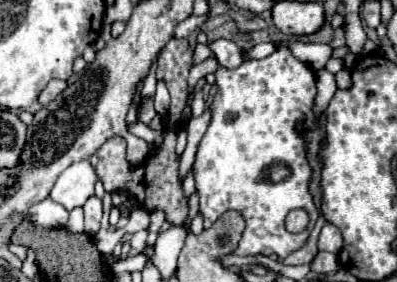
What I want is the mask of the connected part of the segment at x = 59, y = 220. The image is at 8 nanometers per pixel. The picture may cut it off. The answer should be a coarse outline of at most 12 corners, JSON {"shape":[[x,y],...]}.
{"shape":[[45,198],[27,210],[41,228],[63,228],[67,210]]}

